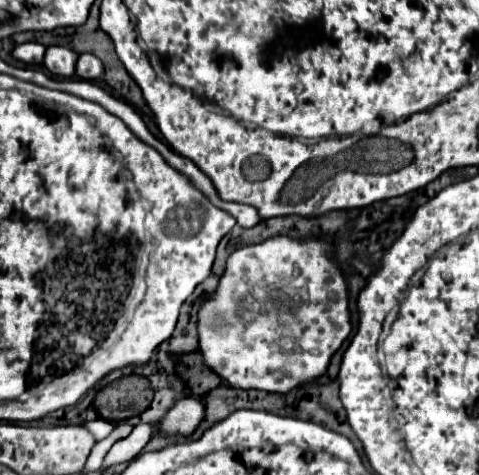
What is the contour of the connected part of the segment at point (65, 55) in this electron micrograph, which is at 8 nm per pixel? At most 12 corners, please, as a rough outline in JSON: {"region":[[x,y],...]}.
{"region":[[47,47],[43,65],[53,75],[71,77],[75,55],[71,49]]}

